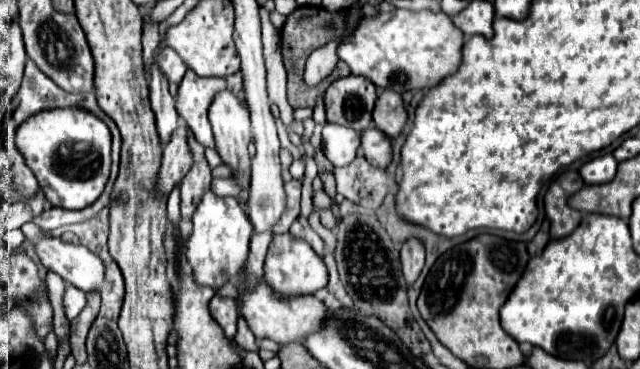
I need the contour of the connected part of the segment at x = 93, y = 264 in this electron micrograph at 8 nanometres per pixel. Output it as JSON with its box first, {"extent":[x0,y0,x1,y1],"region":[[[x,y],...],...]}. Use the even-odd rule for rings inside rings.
{"extent":[21,222,103,292],"region":[[[27,222],[27,224],[23,224],[21,226],[21,232],[25,234],[25,238],[33,244],[33,248],[35,248],[35,252],[37,252],[37,256],[39,256],[39,260],[41,260],[41,264],[47,268],[47,270],[51,270],[51,272],[57,272],[67,284],[71,284],[71,286],[75,286],[75,288],[79,288],[79,290],[83,290],[83,292],[93,292],[93,290],[99,290],[101,288],[101,284],[103,284],[103,262],[101,262],[101,258],[97,258],[95,254],[91,254],[85,246],[81,246],[81,244],[67,244],[67,242],[63,242],[61,238],[55,238],[55,236],[47,236],[47,234],[43,234],[43,230],[37,226],[37,224],[33,224],[33,222]]]}

